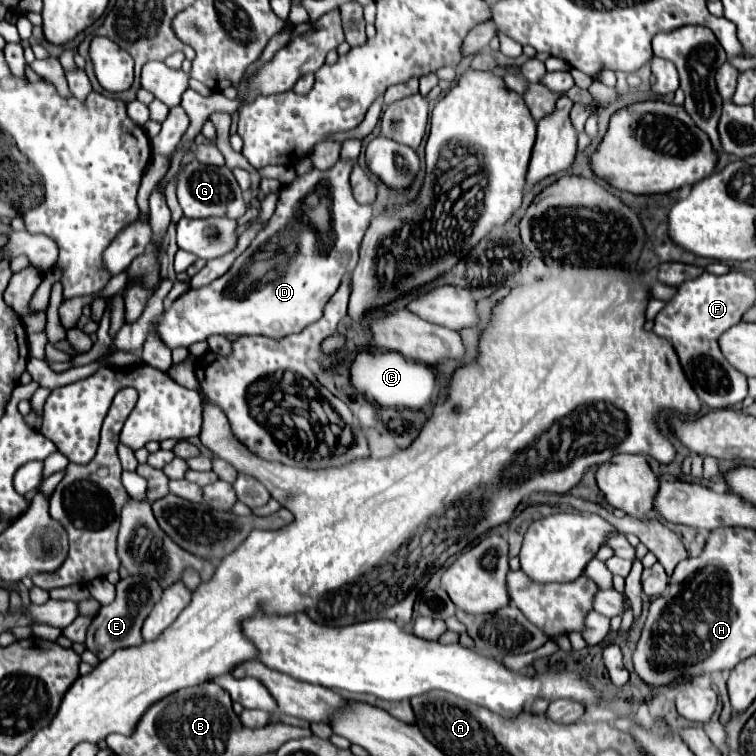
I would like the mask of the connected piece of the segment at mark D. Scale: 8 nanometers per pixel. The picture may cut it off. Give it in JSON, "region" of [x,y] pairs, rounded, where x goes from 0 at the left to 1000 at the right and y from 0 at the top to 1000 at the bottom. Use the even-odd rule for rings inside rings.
{"region":[[[446,214],[438,225],[411,225],[409,230],[393,233],[382,246],[372,251],[372,262],[366,267],[364,283],[356,288],[353,302],[348,302],[340,315],[332,320],[327,333],[321,333],[306,357],[282,370],[276,378],[269,378],[263,384],[250,384],[242,392],[237,392],[226,410],[218,410],[213,418],[208,418],[200,429],[205,442],[213,447],[213,452],[224,460],[250,460],[258,452],[274,450],[276,444],[292,442],[292,444],[321,444],[321,442],[345,442],[353,447],[374,447],[380,442],[390,442],[403,437],[409,429],[419,426],[427,418],[430,402],[438,397],[443,384],[451,376],[451,368],[463,361],[471,353],[475,344],[475,325],[480,317],[480,310],[485,307],[485,299],[493,288],[493,275],[485,275],[483,270],[472,270],[467,262],[464,246],[462,246],[462,228],[467,214]],[[411,262],[422,262],[430,267],[430,280],[422,286],[422,280],[414,278]]]}

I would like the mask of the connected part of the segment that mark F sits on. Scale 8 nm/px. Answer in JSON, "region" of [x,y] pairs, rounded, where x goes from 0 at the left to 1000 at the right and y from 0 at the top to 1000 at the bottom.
{"region":[[[967,354],[956,365],[930,360],[925,368],[909,370],[896,389],[866,418],[864,439],[885,450],[898,471],[901,487],[922,519],[925,529],[938,540],[964,540],[988,524],[988,497],[972,489],[951,460],[951,444],[983,423],[983,415],[999,402],[996,360]]]}

